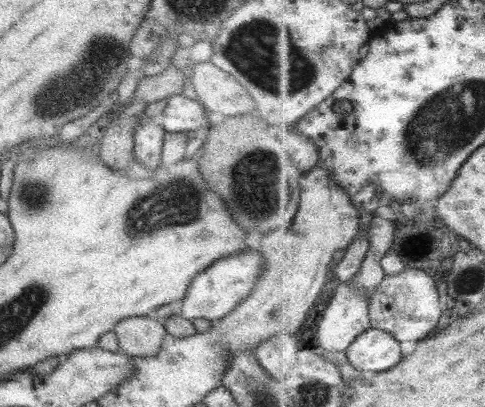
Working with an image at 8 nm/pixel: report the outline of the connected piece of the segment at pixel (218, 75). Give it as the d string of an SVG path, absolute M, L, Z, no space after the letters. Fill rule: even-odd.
M210 61L193 66L189 82L192 83L197 94L197 101L211 116L216 118L232 117L254 112L253 98L248 91L237 80L234 80L234 77L220 70Z

